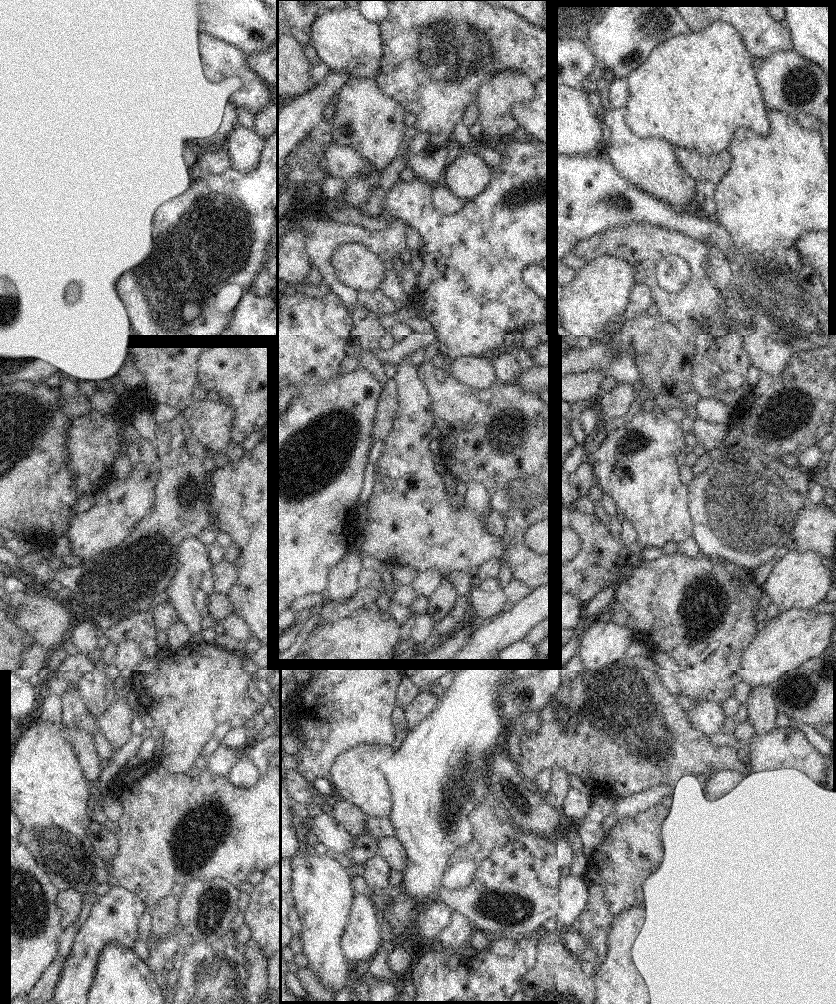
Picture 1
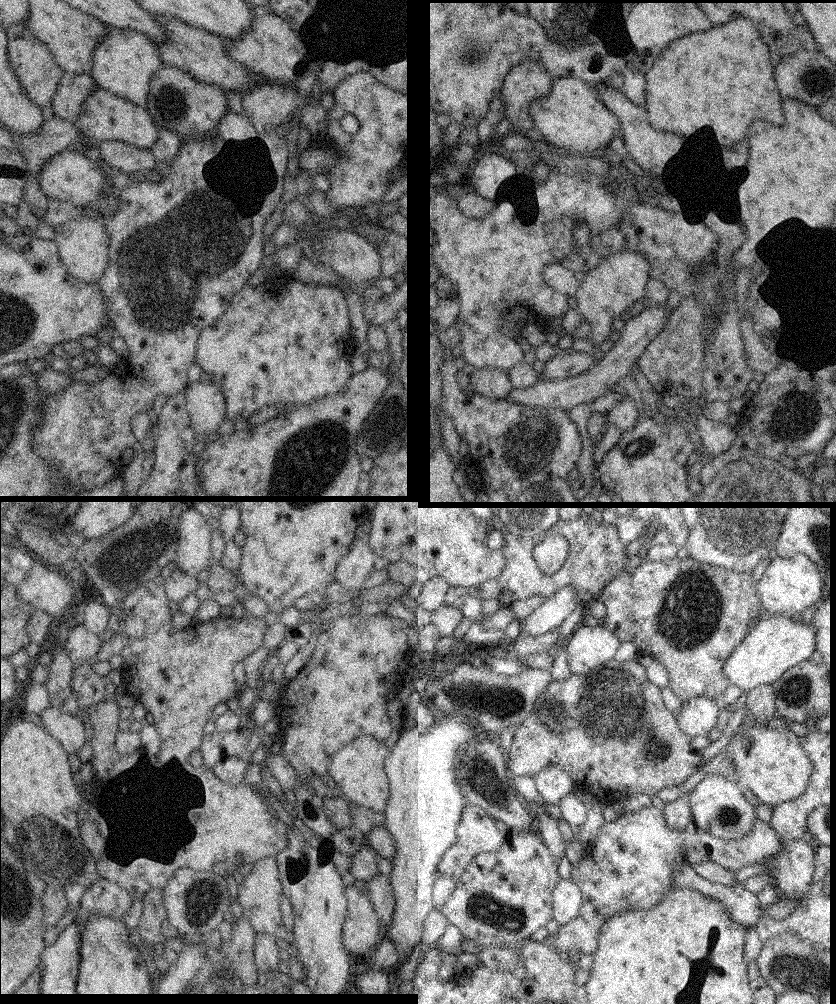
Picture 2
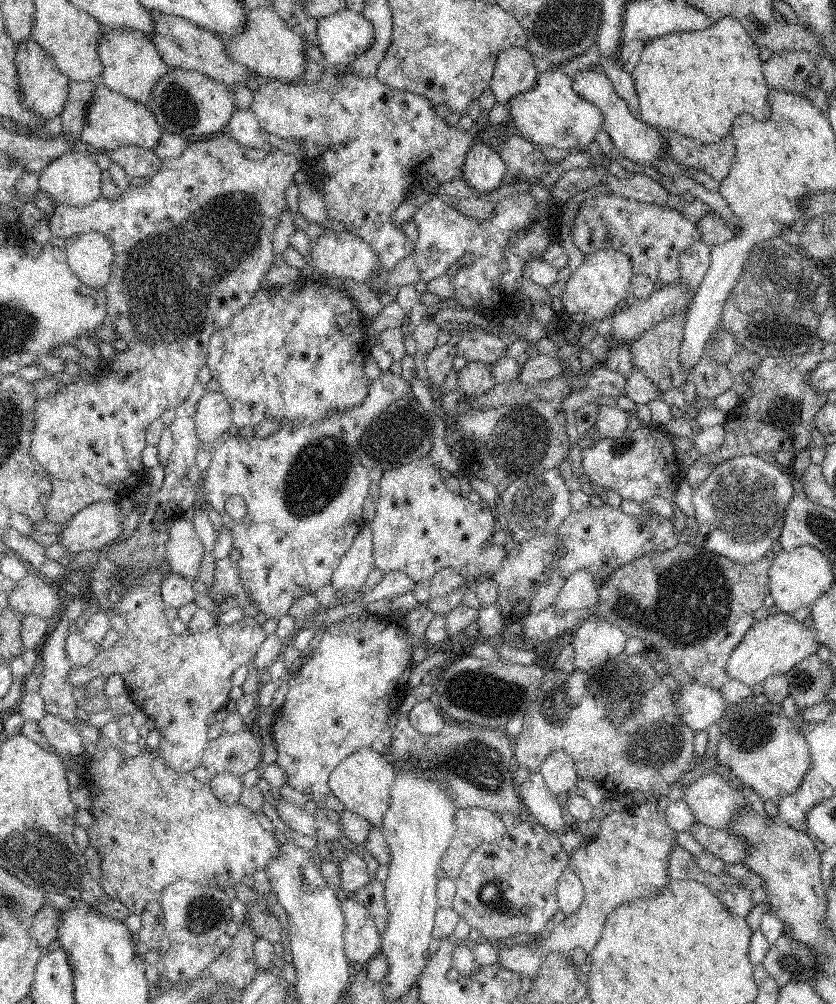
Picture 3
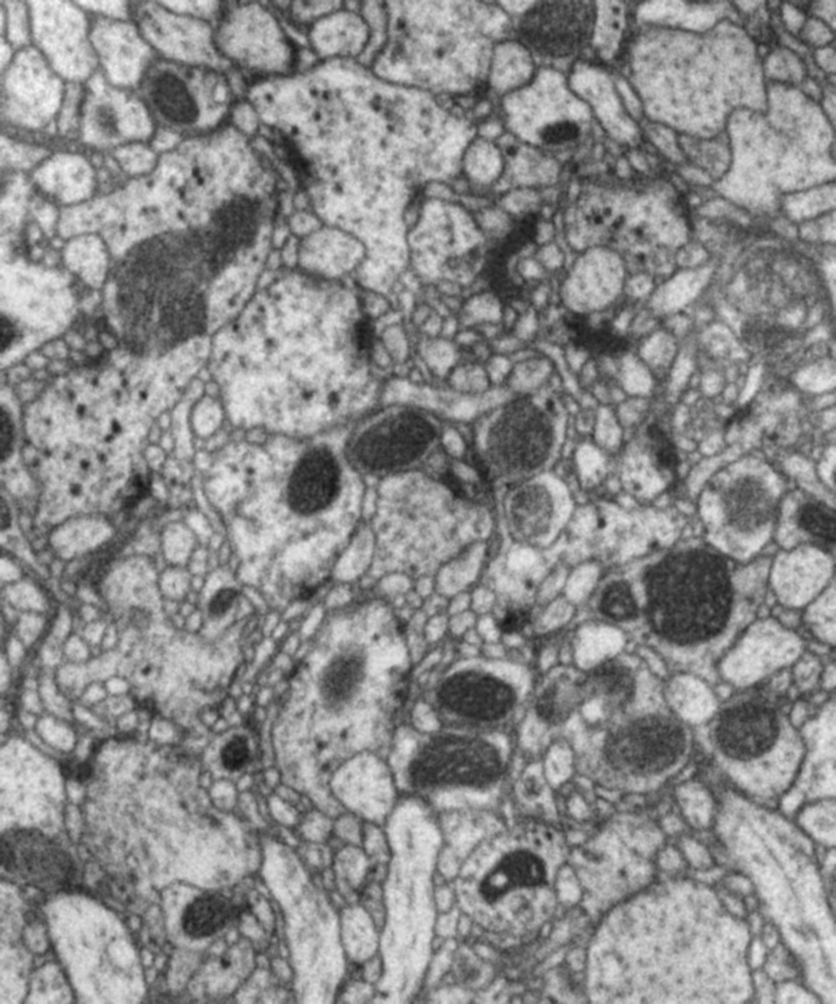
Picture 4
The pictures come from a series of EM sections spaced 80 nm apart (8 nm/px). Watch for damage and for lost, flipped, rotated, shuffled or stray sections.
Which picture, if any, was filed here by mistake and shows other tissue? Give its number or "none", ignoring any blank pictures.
none

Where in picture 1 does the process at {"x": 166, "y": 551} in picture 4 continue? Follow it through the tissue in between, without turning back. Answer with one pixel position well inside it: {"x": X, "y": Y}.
{"x": 194, "y": 558}

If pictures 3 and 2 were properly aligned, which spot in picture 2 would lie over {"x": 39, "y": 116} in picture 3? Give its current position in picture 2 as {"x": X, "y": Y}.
{"x": 28, "y": 110}

